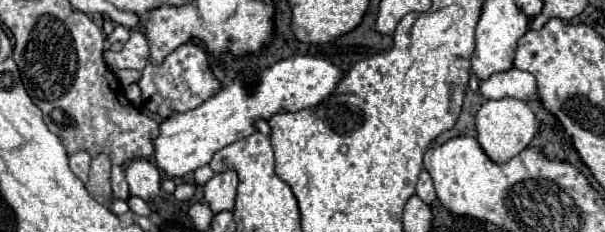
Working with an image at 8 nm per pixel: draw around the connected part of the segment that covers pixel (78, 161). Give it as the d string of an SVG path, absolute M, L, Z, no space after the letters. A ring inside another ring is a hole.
M77 152L73 156L69 156L69 168L71 172L79 178L79 180L87 180L87 172L89 172L89 162L91 162L91 156L87 152Z

